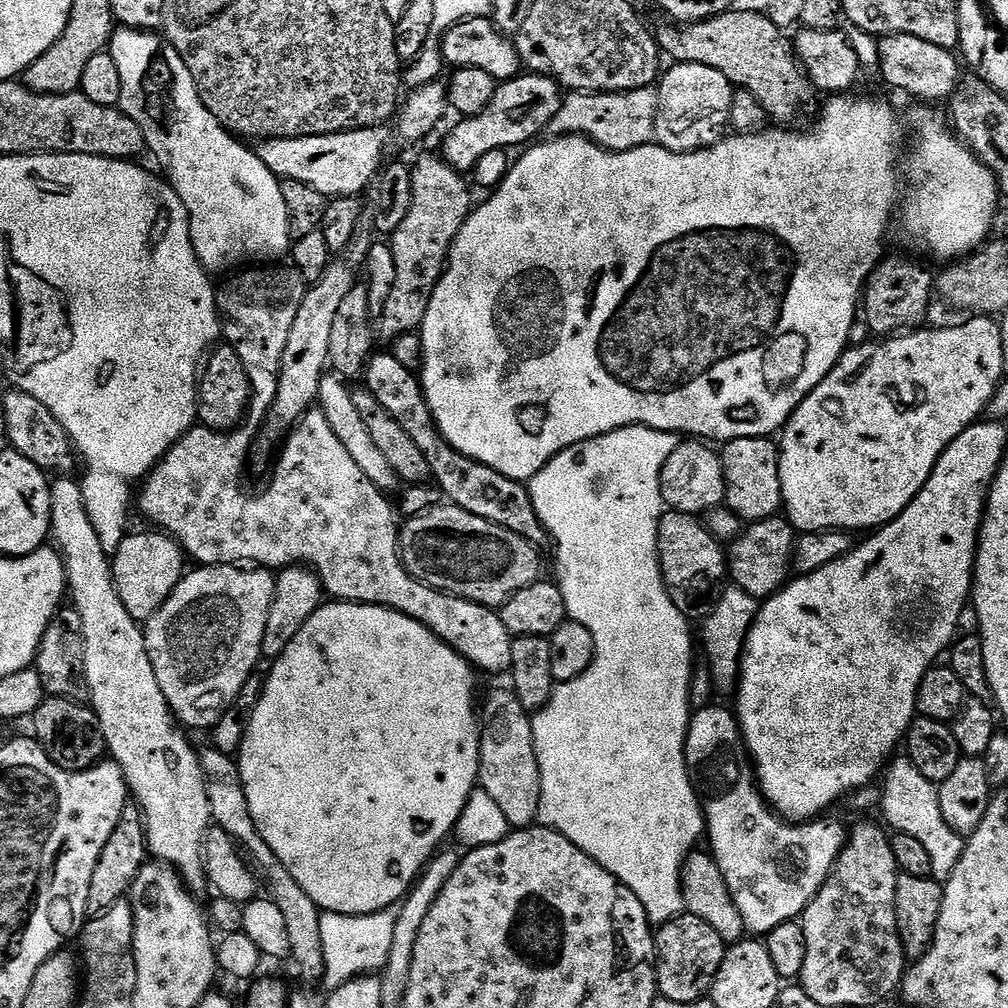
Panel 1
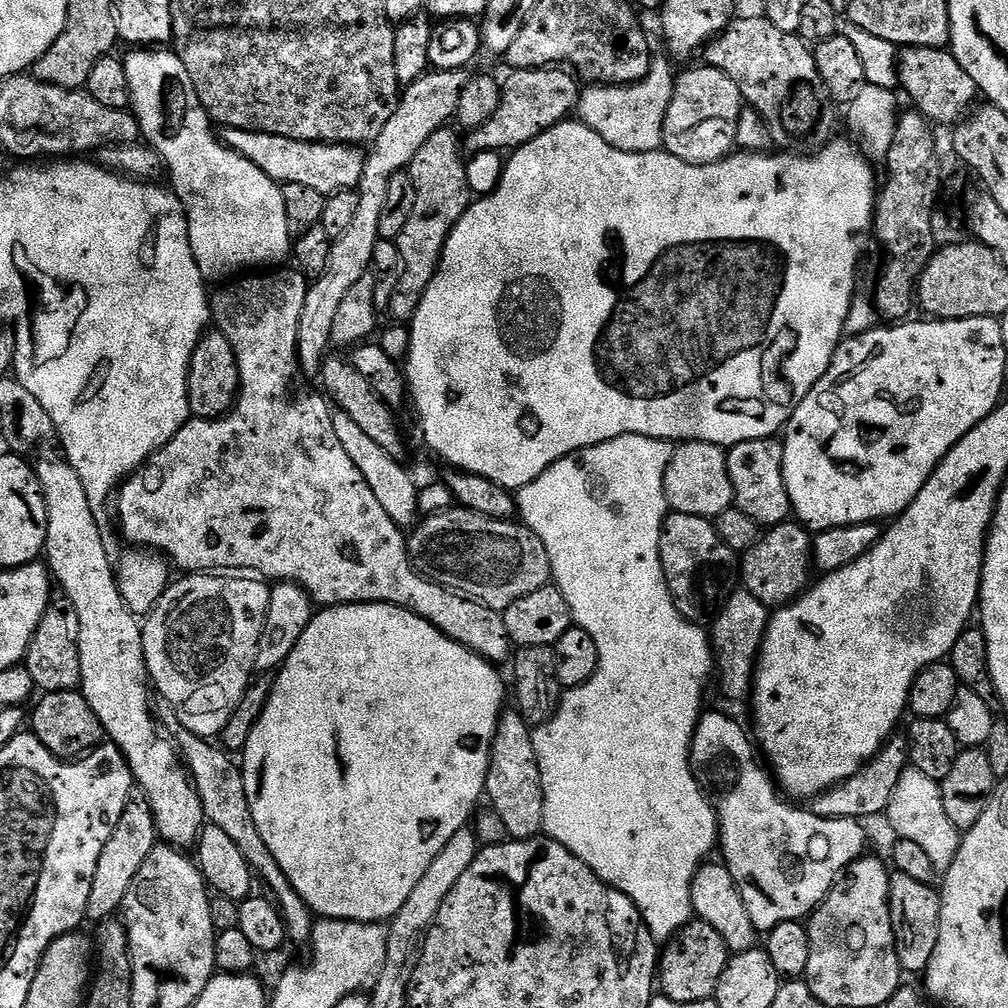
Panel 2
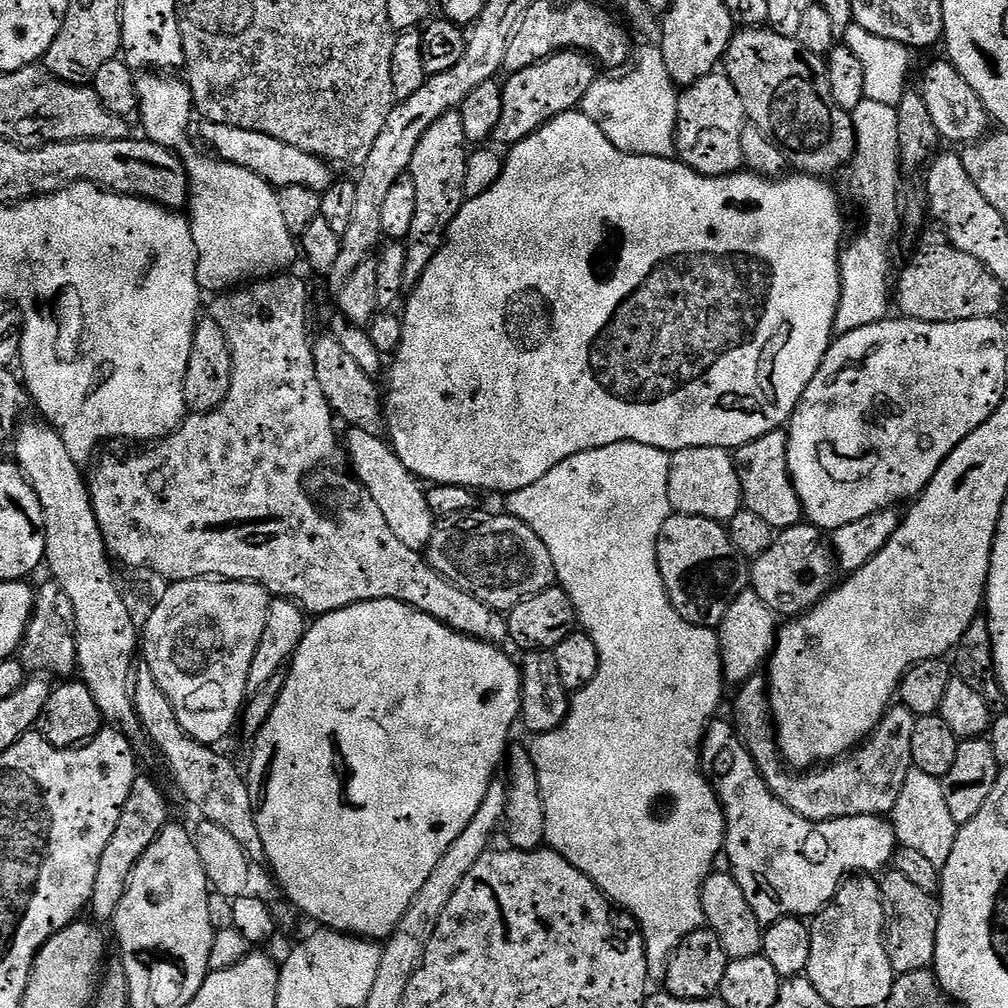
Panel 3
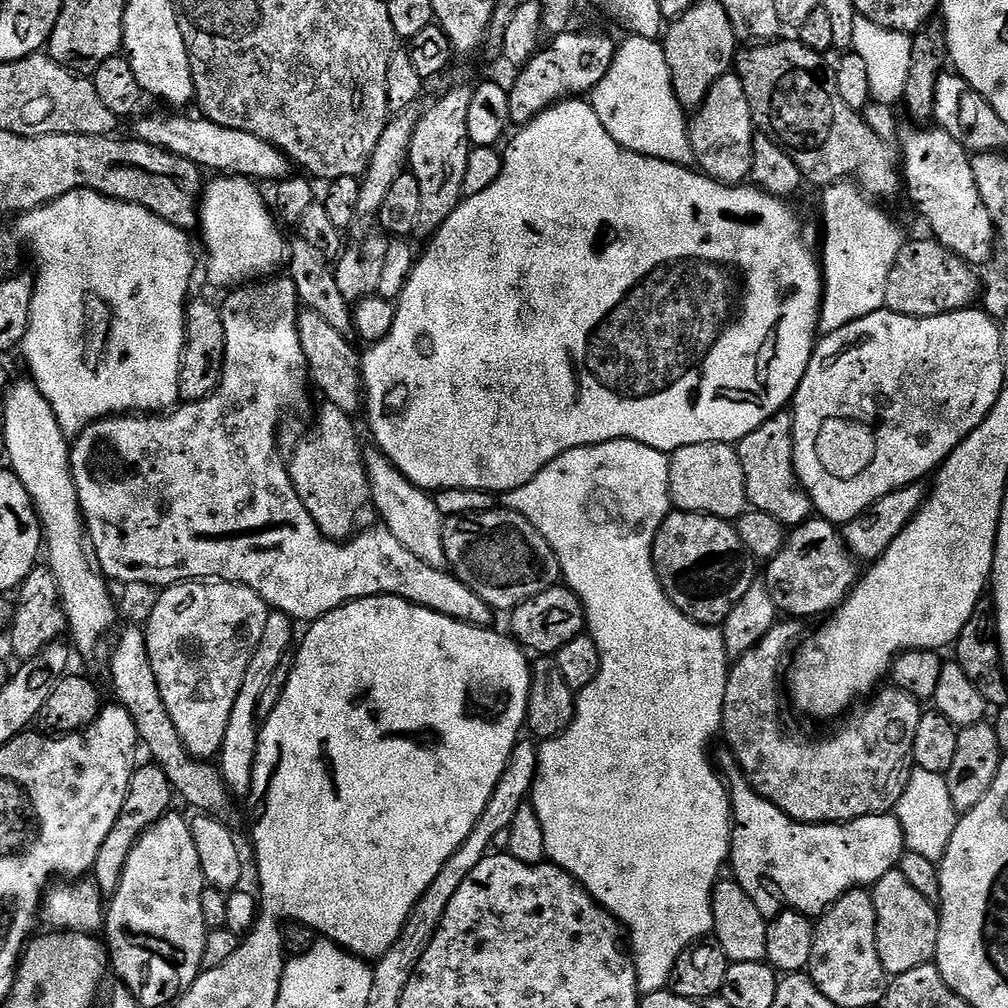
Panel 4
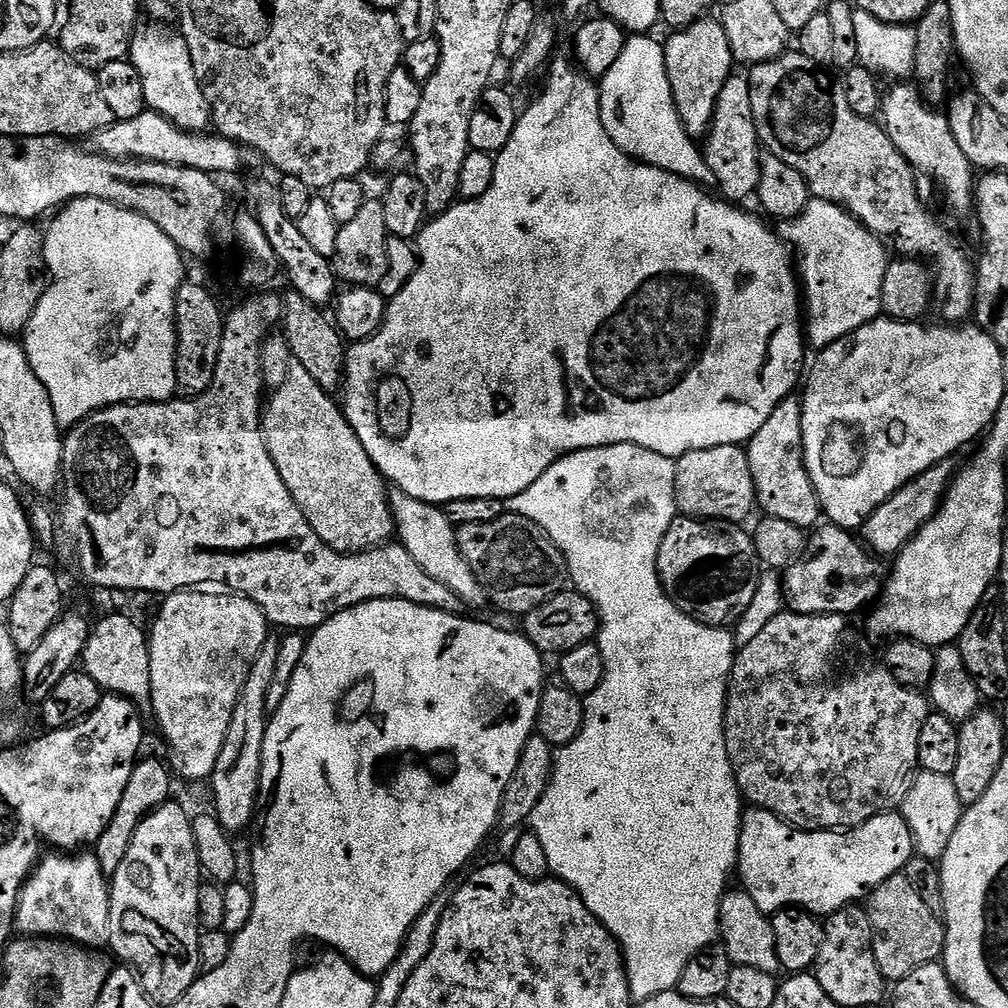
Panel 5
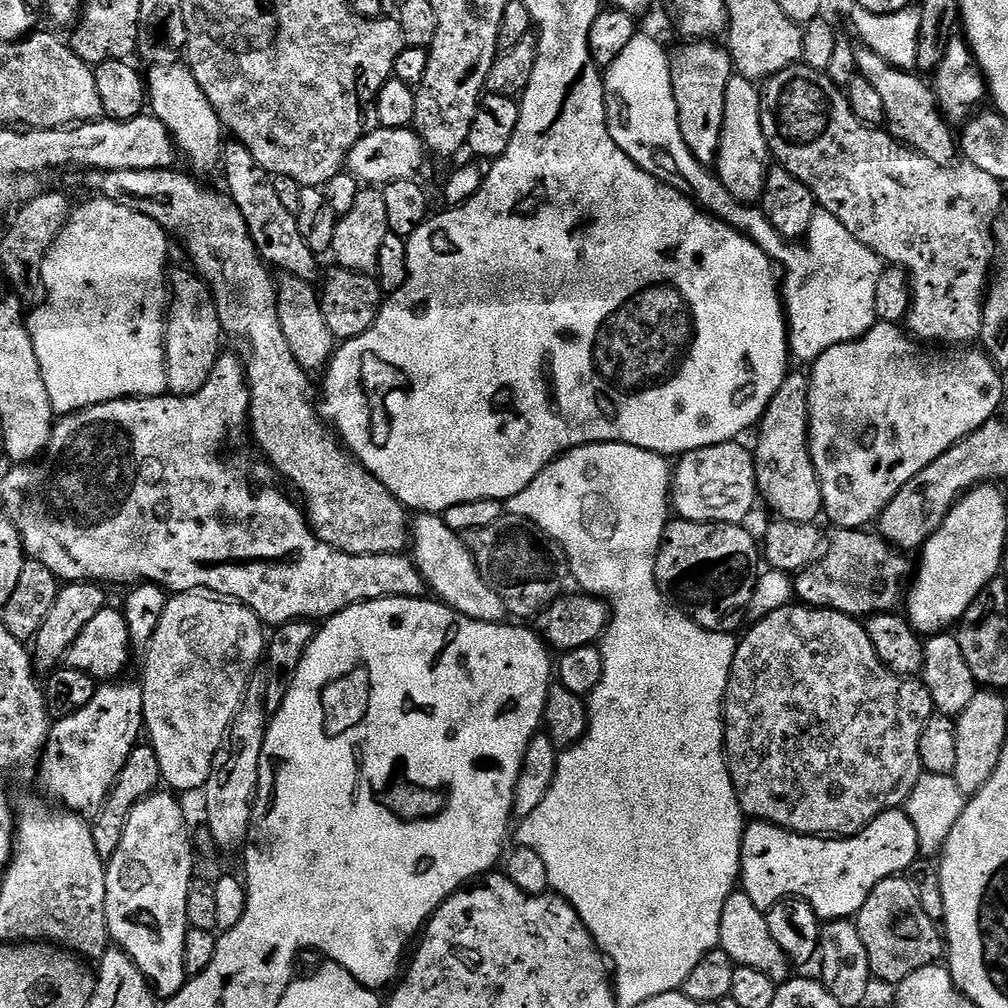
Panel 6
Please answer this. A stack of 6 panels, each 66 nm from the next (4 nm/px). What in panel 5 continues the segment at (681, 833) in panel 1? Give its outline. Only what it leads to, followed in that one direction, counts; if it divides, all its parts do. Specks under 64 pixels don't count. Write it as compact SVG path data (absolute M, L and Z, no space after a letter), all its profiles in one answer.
M615 444L614 446L587 448L581 452L571 452L570 455L563 456L558 462L554 462L550 466L550 470L546 470L546 474L542 474L542 478L538 478L538 482L534 482L534 486L526 486L526 490L522 490L522 494L511 496L506 501L506 508L511 515L521 516L537 524L554 542L554 546L558 546L558 550L564 556L565 562L568 563L568 575L575 591L580 592L586 598L590 598L590 602L594 602L596 613L600 615L598 643L602 650L602 658L604 659L604 677L602 682L598 686L598 690L594 690L584 700L584 725L582 730L570 743L563 745L552 757L552 777L548 779L548 785L538 802L538 806L534 806L534 814L530 821L530 832L531 835L538 838L538 842L542 842L542 850L546 850L546 862L548 863L549 873L555 879L563 880L564 883L569 884L580 895L582 902L586 902L590 914L594 914L594 918L598 918L602 922L602 926L606 926L606 930L620 945L620 950L624 953L624 969L628 975L628 985L630 986L630 994L633 1001L648 1000L652 996L657 996L663 992L673 991L680 983L682 970L686 970L686 962L690 962L690 958L697 956L703 948L709 948L711 944L717 943L720 935L720 899L724 897L725 891L729 887L728 875L731 872L733 875L734 869L737 867L736 855L740 845L740 817L742 815L740 804L742 805L742 797L740 795L740 787L736 784L732 767L728 761L726 738L724 737L724 703L728 697L728 679L732 673L732 664L736 660L738 651L736 637L727 627L712 628L708 624L700 624L696 620L691 620L686 614L682 614L682 610L678 610L678 606L674 606L674 602L666 595L663 586L660 585L660 576L656 572L658 550L662 546L662 538L666 534L666 530L670 530L670 526L678 518L676 506L676 460L673 457L654 454L654 450L646 450L642 446L634 446L633 444Z

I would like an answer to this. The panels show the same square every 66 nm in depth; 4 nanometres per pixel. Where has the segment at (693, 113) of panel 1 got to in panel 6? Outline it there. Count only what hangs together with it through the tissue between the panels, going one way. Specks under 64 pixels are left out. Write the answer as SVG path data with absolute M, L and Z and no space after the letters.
M733 75L730 86L726 86L726 118L722 118L722 142L715 175L739 204L752 206L764 195L769 167L768 143L766 134L762 134L760 88L742 75Z

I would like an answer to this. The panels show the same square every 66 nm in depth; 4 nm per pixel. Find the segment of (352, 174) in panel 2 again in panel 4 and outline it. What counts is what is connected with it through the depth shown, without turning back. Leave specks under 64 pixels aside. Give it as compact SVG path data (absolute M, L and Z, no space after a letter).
M184 114L172 115L176 116L148 116L145 120L137 119L135 139L165 148L168 152L194 162L201 170L209 168L212 174L243 176L253 182L279 182L293 171L293 161L288 159L285 152L254 134L246 134L246 130L230 130L203 118L187 120L186 117L180 116Z

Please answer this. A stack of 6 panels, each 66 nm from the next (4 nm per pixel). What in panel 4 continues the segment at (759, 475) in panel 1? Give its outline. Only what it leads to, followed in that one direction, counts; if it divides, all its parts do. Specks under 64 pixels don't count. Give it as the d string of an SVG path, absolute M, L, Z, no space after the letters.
M785 410L771 416L758 430L746 434L738 445L742 474L746 478L748 503L755 511L778 518L785 526L805 524L813 515L812 500L800 484L794 466L794 422L791 411Z

